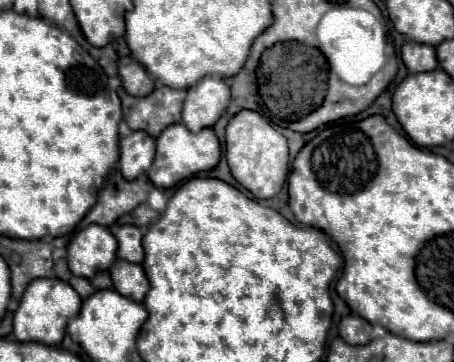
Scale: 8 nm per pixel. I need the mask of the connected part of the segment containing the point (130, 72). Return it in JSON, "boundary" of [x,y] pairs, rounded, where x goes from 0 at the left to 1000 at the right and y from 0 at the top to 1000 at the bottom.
{"boundary":[[[269,157],[264,163],[260,207],[269,218],[273,246],[286,262],[317,268],[317,262],[335,257],[335,246],[339,246],[339,218],[326,207],[326,196],[295,157]]]}

